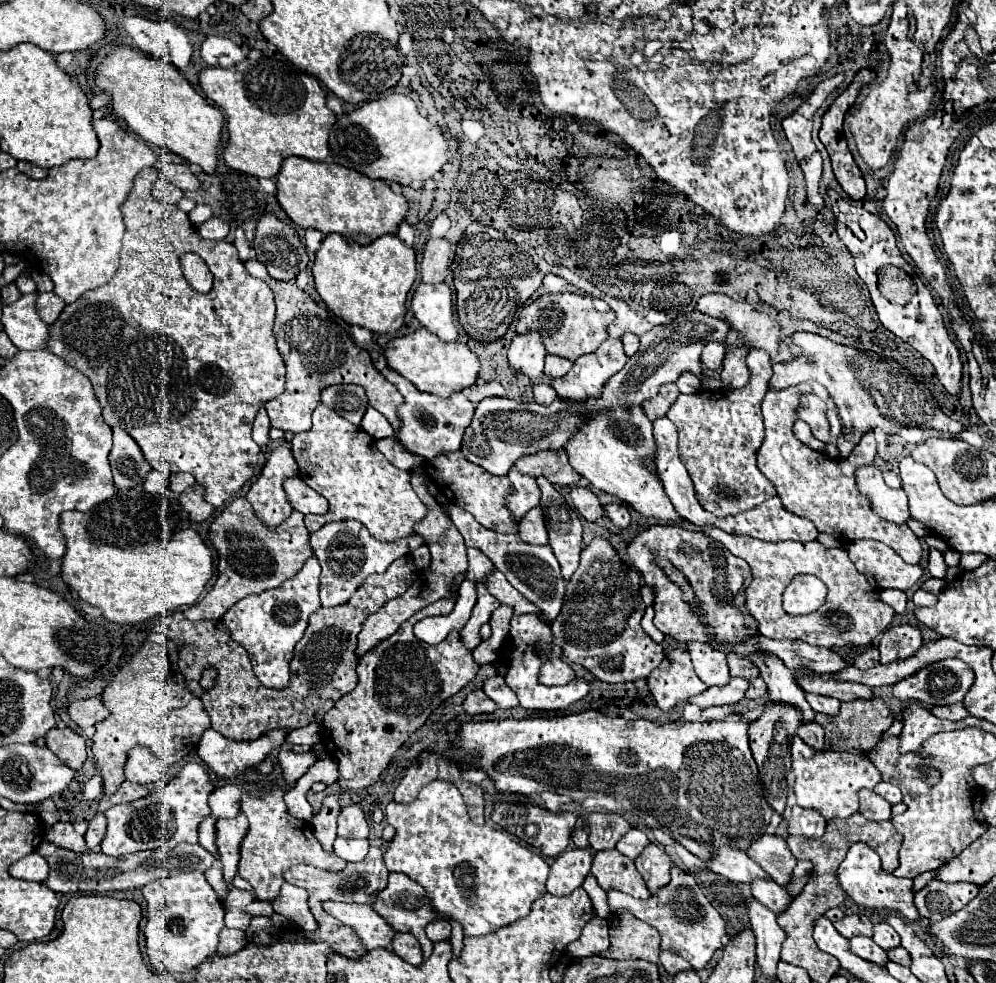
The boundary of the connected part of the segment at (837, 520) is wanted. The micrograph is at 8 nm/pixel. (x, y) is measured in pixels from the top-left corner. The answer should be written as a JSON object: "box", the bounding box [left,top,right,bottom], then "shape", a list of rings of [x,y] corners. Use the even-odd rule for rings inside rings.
{"box":[758,383,922,563],"shape":[[[800,383],[796,387],[784,391],[768,391],[762,401],[762,415],[764,415],[764,429],[766,439],[762,441],[762,451],[766,453],[764,459],[758,459],[758,469],[762,475],[776,487],[778,497],[784,501],[784,507],[796,515],[810,519],[818,531],[836,537],[838,541],[856,541],[856,539],[876,539],[892,547],[906,563],[918,563],[922,557],[920,539],[910,531],[908,525],[892,525],[876,513],[872,513],[868,499],[860,497],[854,481],[856,465],[872,463],[876,455],[876,441],[874,433],[866,433],[864,439],[852,449],[848,459],[832,461],[824,453],[812,451],[802,445],[794,433],[792,423],[796,421],[794,409],[802,393],[812,391],[808,383]]]}

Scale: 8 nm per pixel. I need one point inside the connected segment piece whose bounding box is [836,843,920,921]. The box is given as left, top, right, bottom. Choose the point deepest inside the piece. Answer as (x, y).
(862, 879)

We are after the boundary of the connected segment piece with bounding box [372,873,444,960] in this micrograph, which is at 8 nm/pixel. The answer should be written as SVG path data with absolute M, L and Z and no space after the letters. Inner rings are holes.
M390 873L388 885L386 885L386 889L382 889L382 891L376 895L376 903L372 903L372 909L374 909L376 913L380 913L380 917L384 917L384 921L386 921L394 931L408 931L408 933L412 933L421 945L424 960L428 959L432 953L433 942L425 941L425 927L430 921L434 921L434 919L444 919L444 917L438 915L438 913L432 909L432 905L430 905L428 899L426 899L424 889L418 887L416 881L408 879L404 873Z

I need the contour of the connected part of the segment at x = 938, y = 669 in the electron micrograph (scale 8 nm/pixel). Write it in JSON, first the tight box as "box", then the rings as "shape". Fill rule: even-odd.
{"box":[892,661,974,707],"shape":[[[934,661],[934,663],[928,663],[926,667],[922,667],[920,673],[914,673],[914,675],[902,679],[900,683],[896,683],[892,687],[892,691],[902,701],[916,699],[924,707],[932,707],[932,705],[952,705],[952,703],[962,701],[964,693],[970,689],[972,683],[974,683],[974,673],[964,661]]]}

